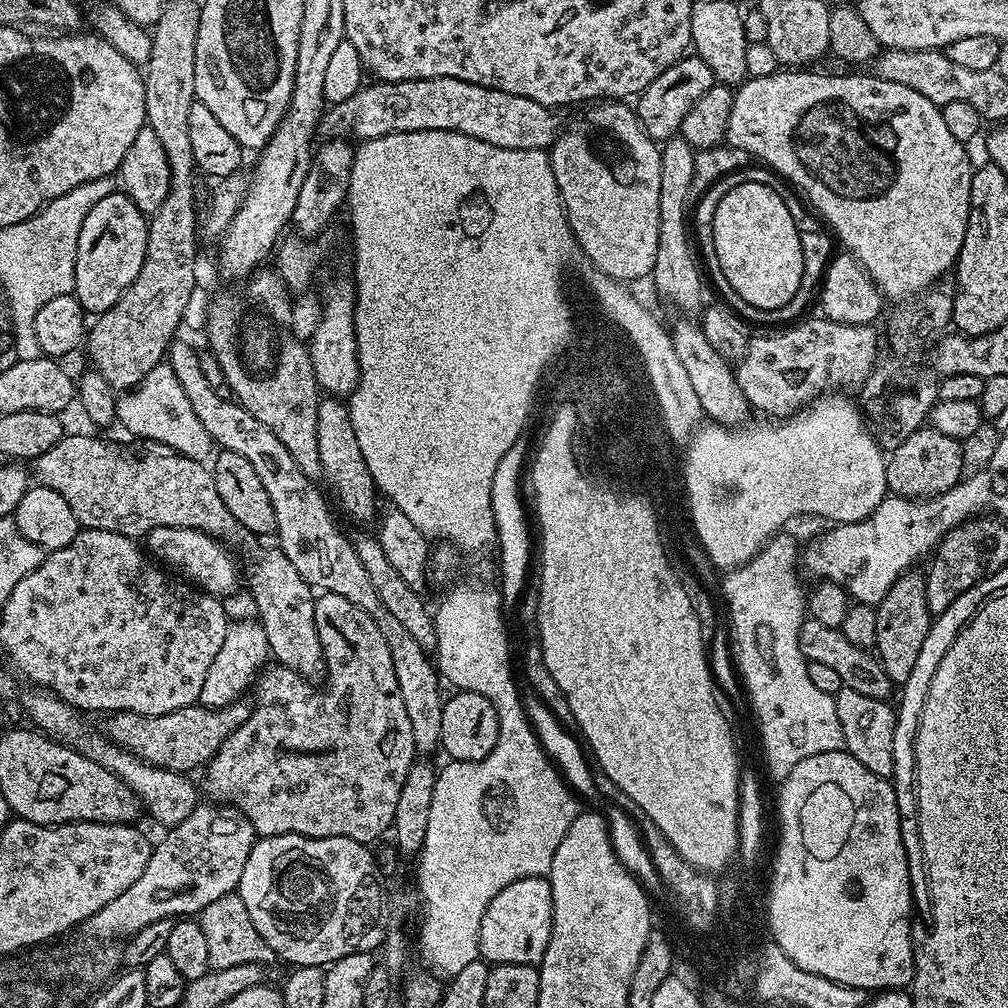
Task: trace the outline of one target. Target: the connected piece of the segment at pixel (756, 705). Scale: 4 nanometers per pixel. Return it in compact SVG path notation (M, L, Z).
M777 534L760 549L754 558L750 558L740 568L731 569L724 580L724 600L728 603L728 616L732 619L732 630L730 629L730 640L734 645L734 663L738 669L739 679L742 681L743 691L752 699L752 708L756 711L756 720L760 723L760 740L764 743L764 760L768 763L768 772L773 776L776 782L782 781L788 777L790 770L802 762L802 758L814 758L814 754L826 754L827 752L839 752L845 747L844 735L842 734L842 722L838 722L838 710L836 709L836 698L818 690L814 682L810 679L808 673L808 661L805 660L802 650L799 649L799 630L800 625L806 619L806 592L800 589L800 580L796 577L796 568L798 572L798 548L790 537L785 534Z

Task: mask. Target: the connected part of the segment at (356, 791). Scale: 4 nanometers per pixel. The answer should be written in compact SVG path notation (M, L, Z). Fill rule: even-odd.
M320 592L316 596L316 605L314 606L314 622L316 623L316 630L318 632L318 642L322 644L322 654L324 655L324 666L327 675L332 675L332 689L329 692L315 692L312 689L313 685L305 680L303 676L299 676L294 670L289 668L281 668L279 666L268 666L257 675L254 681L254 691L256 690L256 698L254 697L254 707L250 718L247 719L242 726L231 732L226 738L226 742L222 742L222 746L208 761L204 772L204 788L202 784L202 792L205 797L211 798L216 802L232 802L231 804L241 815L247 819L254 826L257 837L263 838L266 836L285 836L286 834L298 834L299 836L313 836L314 838L330 838L331 836L341 836L342 838L354 838L354 842L359 844L371 845L372 840L376 840L385 831L386 833L391 829L394 822L394 809L398 806L398 794L402 790L402 782L406 782L406 774L410 774L410 766L414 763L414 757L417 755L416 747L414 746L414 733L410 730L410 717L406 715L406 705L402 702L402 690L398 690L398 678L394 674L394 658L390 658L390 646L386 646L386 638L382 638L382 630L378 630L378 626L374 626L374 618L370 618L370 614L366 614L366 610L358 610L358 606L354 606L354 602L346 602L346 598L342 598L339 594L330 594L329 592Z

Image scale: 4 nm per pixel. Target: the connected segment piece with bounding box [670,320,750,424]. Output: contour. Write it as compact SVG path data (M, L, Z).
M676 320L670 324L670 335L674 354L682 361L682 367L686 369L686 375L690 377L694 385L694 394L698 394L698 402L702 406L704 416L709 421L717 424L736 422L739 416L750 412L748 399L742 394L742 390L736 381L736 373L733 365L724 359L710 342L706 342L706 334L699 323L691 324L688 320Z

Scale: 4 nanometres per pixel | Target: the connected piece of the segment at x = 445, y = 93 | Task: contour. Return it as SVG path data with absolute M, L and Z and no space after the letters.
M422 78L421 80L403 80L402 82L368 82L361 86L350 98L341 104L331 105L323 113L318 125L321 133L328 138L348 138L357 136L363 142L382 138L395 132L413 132L414 130L450 130L490 142L490 146L502 146L508 150L551 149L558 135L553 109L522 98L518 94L506 94L506 90L494 90L474 82L462 82L458 78Z

